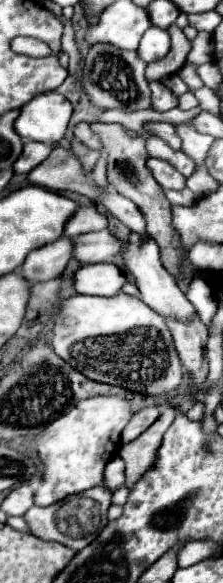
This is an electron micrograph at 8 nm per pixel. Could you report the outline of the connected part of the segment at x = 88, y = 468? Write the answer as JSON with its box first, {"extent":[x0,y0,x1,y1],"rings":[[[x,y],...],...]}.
{"extent":[33,396,131,506],"rings":[[[93,396],[81,400],[73,410],[41,430],[35,436],[35,450],[43,464],[43,476],[33,502],[37,506],[51,506],[71,494],[85,492],[101,483],[107,462],[119,452],[121,430],[131,416],[129,400],[119,396]]]}

